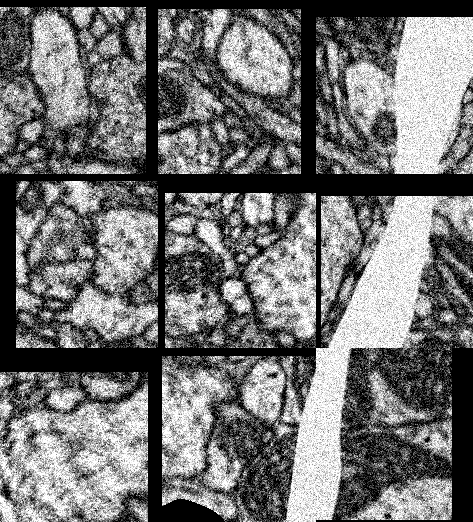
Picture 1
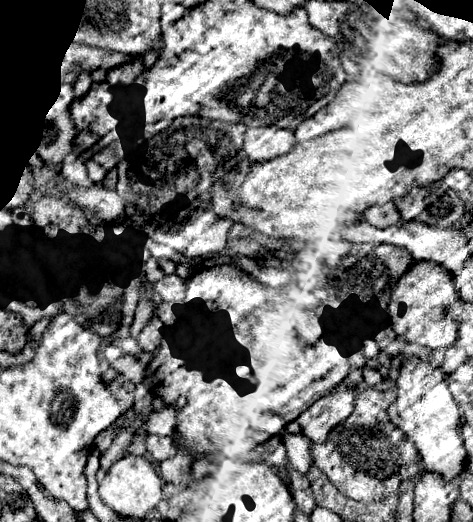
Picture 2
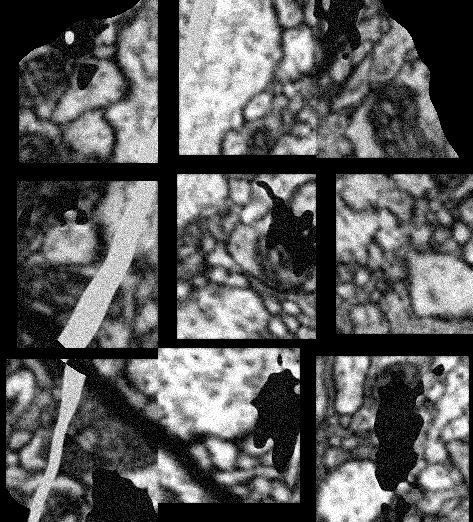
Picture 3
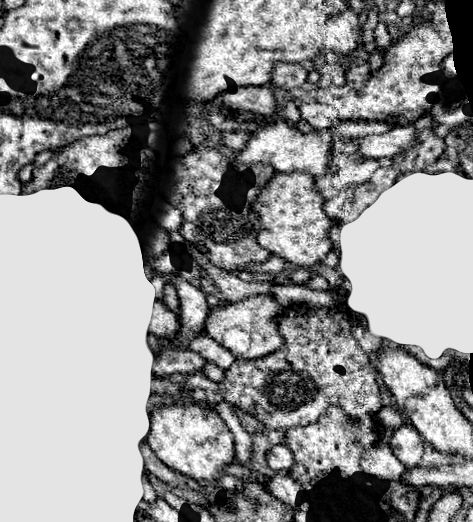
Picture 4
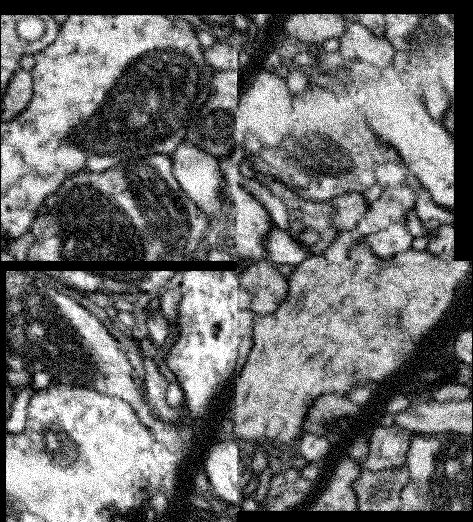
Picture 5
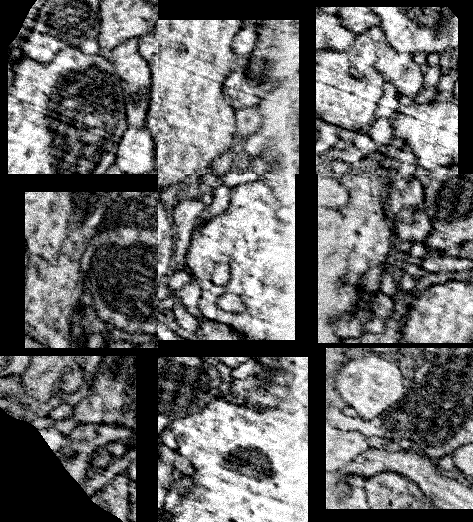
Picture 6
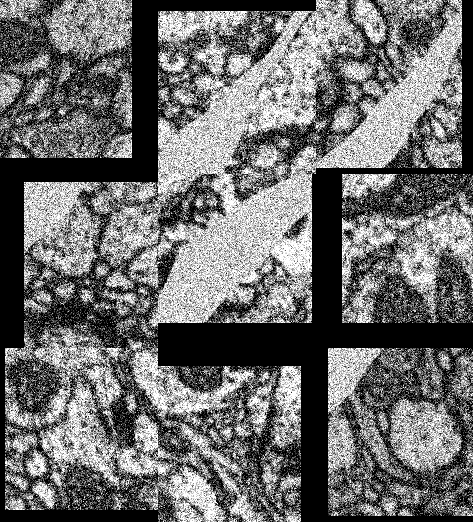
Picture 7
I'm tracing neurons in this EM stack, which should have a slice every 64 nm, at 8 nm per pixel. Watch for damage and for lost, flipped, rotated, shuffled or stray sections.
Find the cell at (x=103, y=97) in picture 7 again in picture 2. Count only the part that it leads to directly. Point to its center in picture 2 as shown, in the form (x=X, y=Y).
(x=381, y=217)

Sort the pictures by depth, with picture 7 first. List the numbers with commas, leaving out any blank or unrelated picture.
7, 4, 1, 5, 3, 6, 2

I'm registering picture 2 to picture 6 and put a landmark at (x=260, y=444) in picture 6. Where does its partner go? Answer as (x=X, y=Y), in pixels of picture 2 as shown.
(x=80, y=399)

